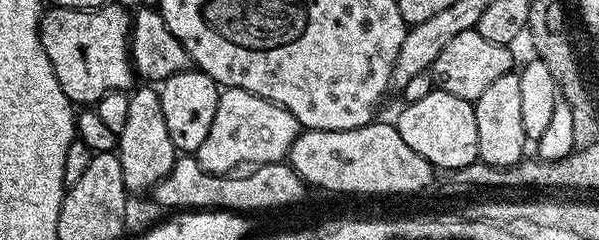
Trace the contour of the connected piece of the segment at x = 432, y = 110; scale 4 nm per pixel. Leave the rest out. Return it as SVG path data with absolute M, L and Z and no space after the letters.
M435 87L430 90L428 95L424 95L424 99L411 101L405 107L407 109L396 118L400 139L404 139L404 143L408 143L408 147L412 147L412 151L416 151L416 155L428 159L428 163L433 165L435 170L447 169L447 171L453 171L463 169L478 160L476 115L471 102L460 99L456 95L448 95L448 91Z

